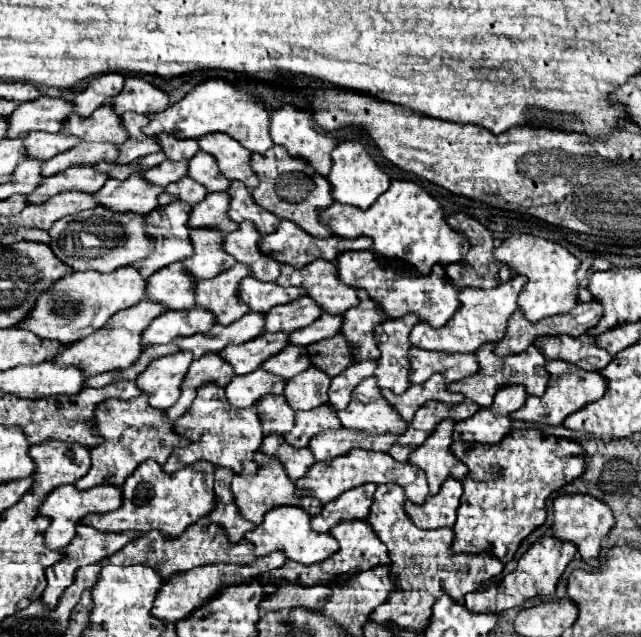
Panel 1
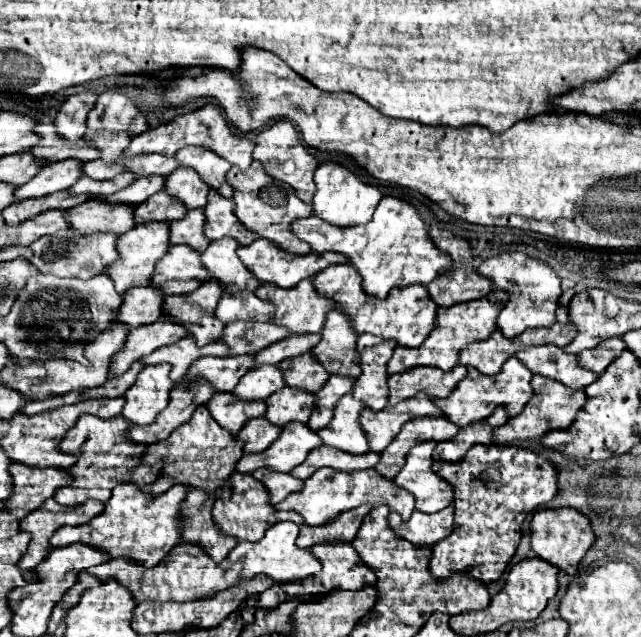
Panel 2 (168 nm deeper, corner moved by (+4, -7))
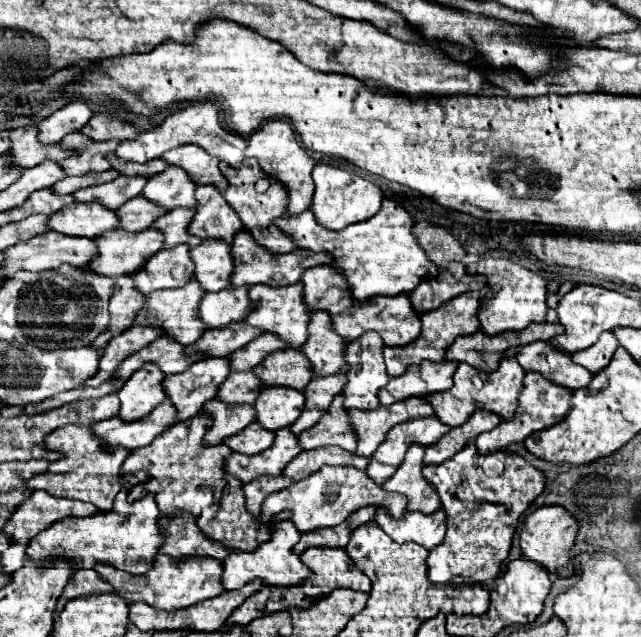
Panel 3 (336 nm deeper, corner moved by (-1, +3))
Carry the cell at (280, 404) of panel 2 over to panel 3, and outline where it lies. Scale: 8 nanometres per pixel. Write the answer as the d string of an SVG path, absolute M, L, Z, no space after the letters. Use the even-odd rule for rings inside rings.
M269 386L261 390L261 396L255 400L257 422L263 428L279 430L291 426L301 410L305 408L305 394L293 388L277 388Z

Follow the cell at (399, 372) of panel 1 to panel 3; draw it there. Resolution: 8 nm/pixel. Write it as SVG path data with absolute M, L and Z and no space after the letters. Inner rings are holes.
M365 332L361 338L349 342L345 352L345 360L349 364L349 374L347 374L349 382L343 388L345 408L371 410L379 406L379 390L389 382L385 362L383 362L383 348L385 348L385 342L381 340L381 336L377 336L377 332Z

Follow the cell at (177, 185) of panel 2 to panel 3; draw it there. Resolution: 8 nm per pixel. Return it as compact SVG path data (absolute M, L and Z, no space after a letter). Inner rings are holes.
M169 166L165 172L159 172L149 178L149 184L145 186L145 192L141 192L141 196L161 204L167 210L173 210L177 206L195 208L195 190L197 184L187 172L183 172L183 168Z

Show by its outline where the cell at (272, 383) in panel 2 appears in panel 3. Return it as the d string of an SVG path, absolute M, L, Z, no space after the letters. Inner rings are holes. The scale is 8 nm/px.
M253 370L247 372L233 372L225 384L221 384L221 392L217 394L219 400L227 404L253 404L261 392L261 380Z

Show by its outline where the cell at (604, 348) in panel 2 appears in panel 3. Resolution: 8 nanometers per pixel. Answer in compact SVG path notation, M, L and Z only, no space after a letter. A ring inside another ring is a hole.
M603 332L601 340L597 340L597 344L593 344L593 346L581 350L581 352L575 352L573 362L581 364L581 366L589 368L589 372L597 374L599 370L603 370L611 362L617 346L619 344L617 344L615 334L613 332Z

